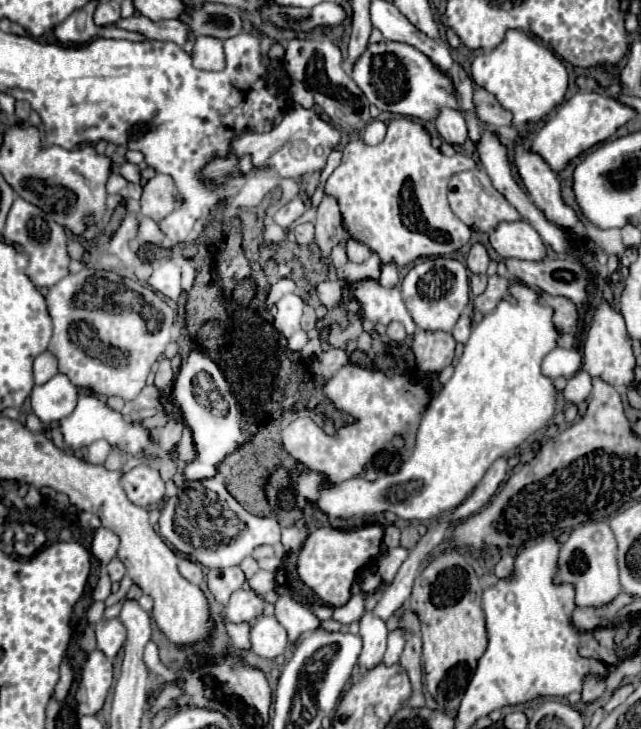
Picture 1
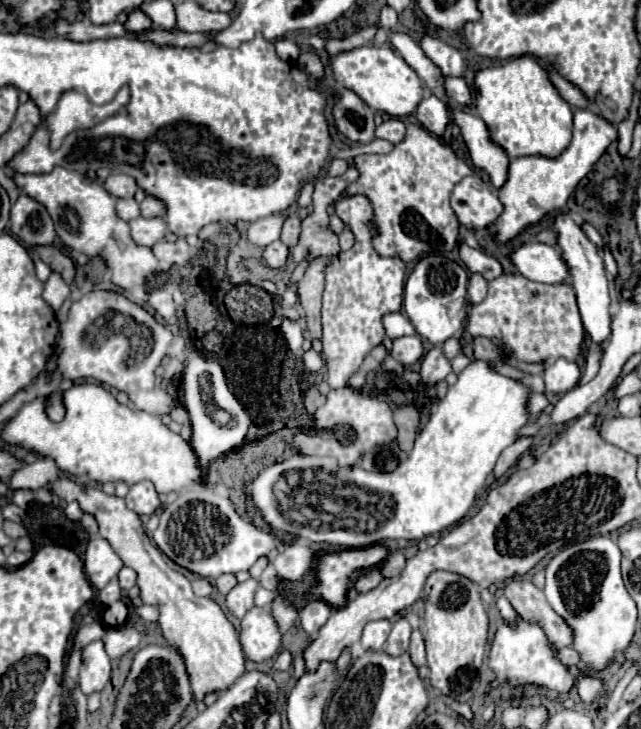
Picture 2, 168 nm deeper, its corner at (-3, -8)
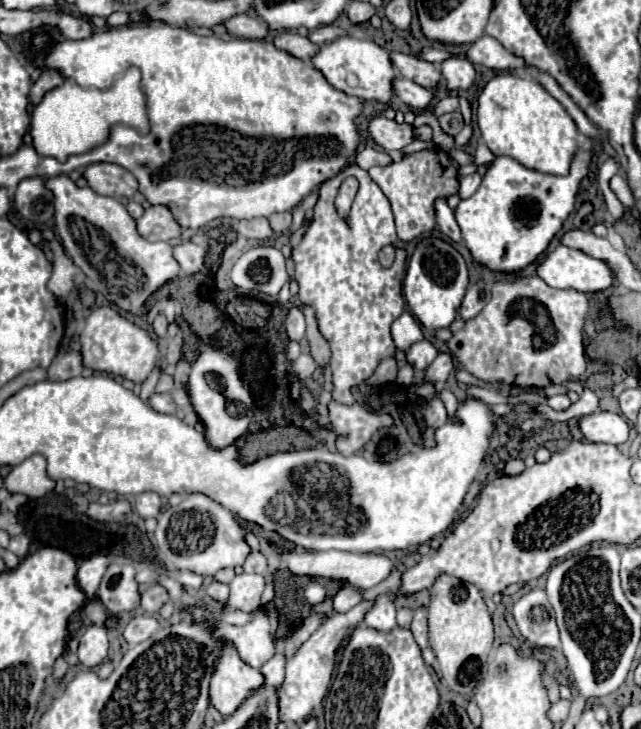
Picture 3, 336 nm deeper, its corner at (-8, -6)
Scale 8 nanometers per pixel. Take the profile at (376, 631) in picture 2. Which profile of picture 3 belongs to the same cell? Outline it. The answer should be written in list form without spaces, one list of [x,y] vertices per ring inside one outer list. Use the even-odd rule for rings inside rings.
[[[380,594],[374,598],[372,608],[364,616],[364,624],[374,628],[374,630],[392,630],[396,626],[396,606],[390,596]]]

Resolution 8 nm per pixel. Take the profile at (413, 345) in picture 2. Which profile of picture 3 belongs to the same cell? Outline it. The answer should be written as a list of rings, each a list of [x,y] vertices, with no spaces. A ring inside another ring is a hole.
[[[422,340],[412,344],[412,348],[406,352],[406,358],[414,366],[414,370],[424,370],[434,362],[436,354],[438,354],[436,348],[428,340]]]

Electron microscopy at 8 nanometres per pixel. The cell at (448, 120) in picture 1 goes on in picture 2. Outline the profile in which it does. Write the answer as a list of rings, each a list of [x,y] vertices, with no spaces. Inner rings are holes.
[[[429,94],[429,96],[425,96],[421,100],[421,104],[417,106],[415,116],[435,136],[443,136],[443,132],[445,132],[445,128],[449,124],[447,106],[433,94]]]

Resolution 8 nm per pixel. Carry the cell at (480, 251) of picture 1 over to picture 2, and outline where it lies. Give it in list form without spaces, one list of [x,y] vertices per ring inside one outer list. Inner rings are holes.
[[[471,274],[467,290],[469,290],[469,300],[471,300],[473,304],[477,304],[477,302],[481,302],[481,300],[485,298],[485,294],[487,294],[487,280],[485,280],[481,274]]]

